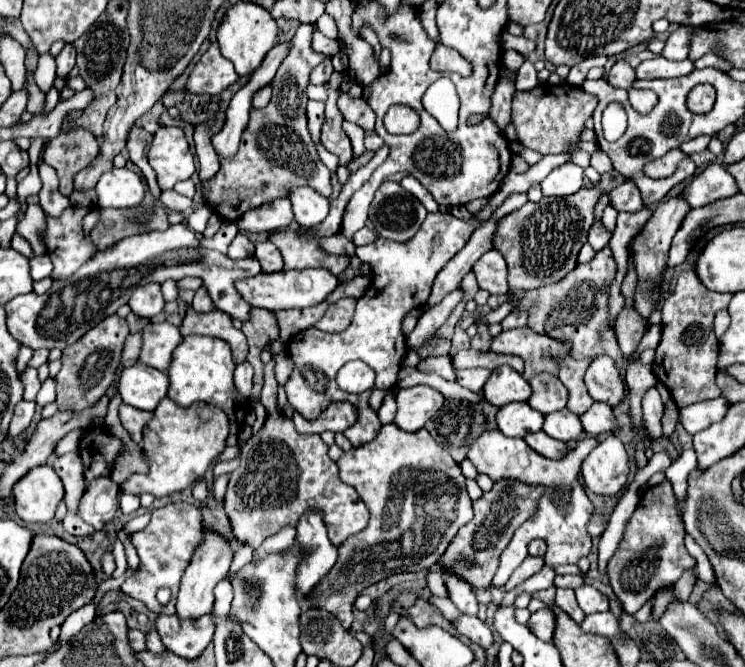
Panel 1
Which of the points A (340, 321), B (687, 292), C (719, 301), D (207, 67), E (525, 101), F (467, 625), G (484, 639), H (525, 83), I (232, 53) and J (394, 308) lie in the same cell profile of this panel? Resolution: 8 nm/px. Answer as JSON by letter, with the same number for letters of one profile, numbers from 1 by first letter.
{"A":1,"B":2,"C":2,"D":3,"E":4,"F":5,"G":5,"H":6,"I":7,"J":8}

